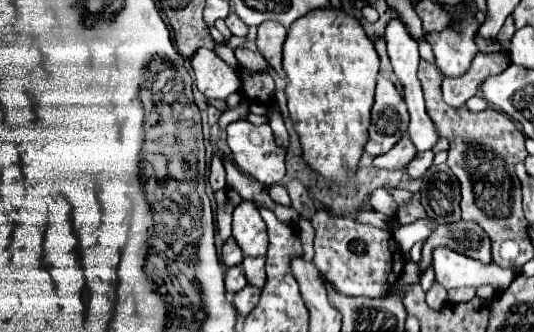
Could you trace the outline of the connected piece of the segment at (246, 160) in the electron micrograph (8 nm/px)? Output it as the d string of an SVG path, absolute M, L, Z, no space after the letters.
M238 120L238 122L232 122L228 124L226 128L228 132L228 146L232 150L232 158L234 158L234 164L248 176L254 176L258 182L262 182L264 186L272 186L276 182L280 182L284 178L284 148L280 148L276 144L276 138L272 134L272 128L268 124L250 124L246 120Z

